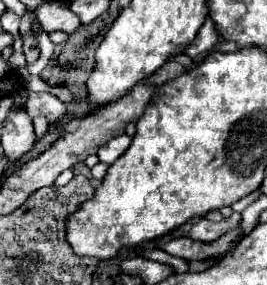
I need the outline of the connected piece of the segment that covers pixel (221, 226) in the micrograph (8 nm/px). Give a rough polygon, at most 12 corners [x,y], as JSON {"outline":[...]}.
{"outline":[[240,213],[220,223],[208,219],[192,225],[194,241],[216,241],[240,223]]}

